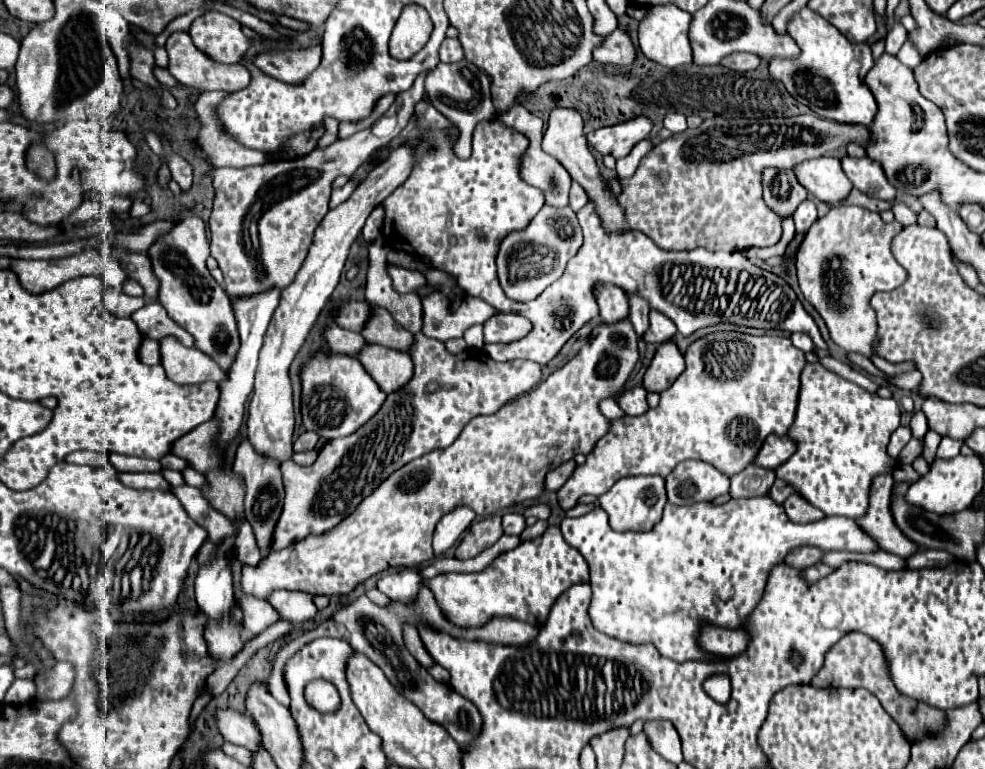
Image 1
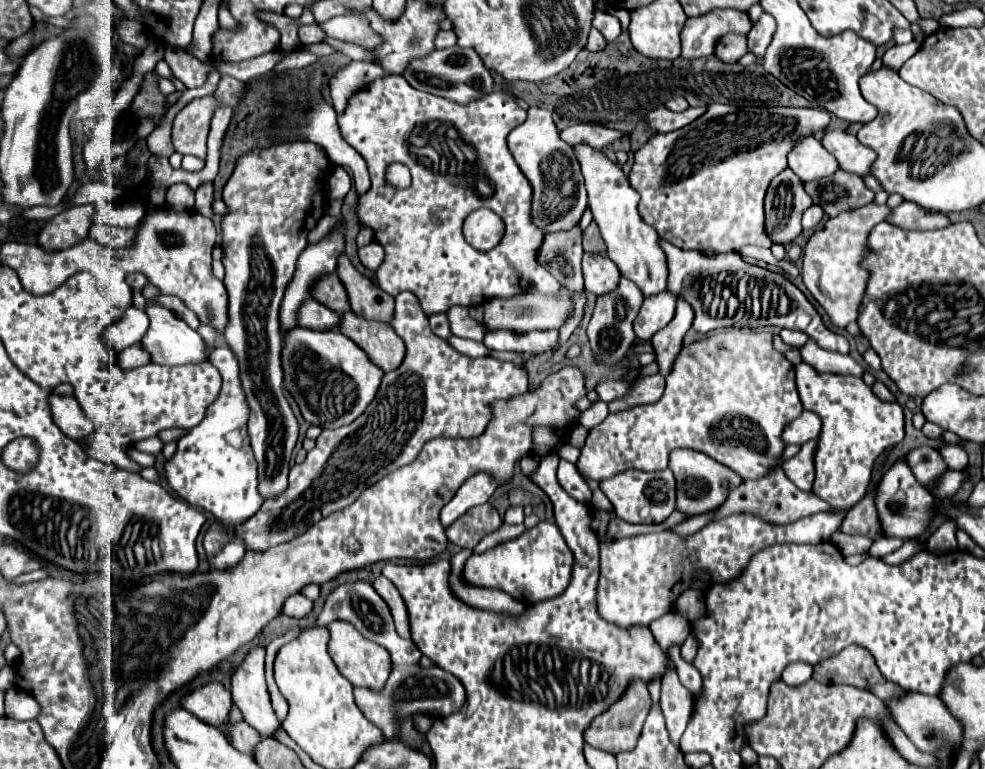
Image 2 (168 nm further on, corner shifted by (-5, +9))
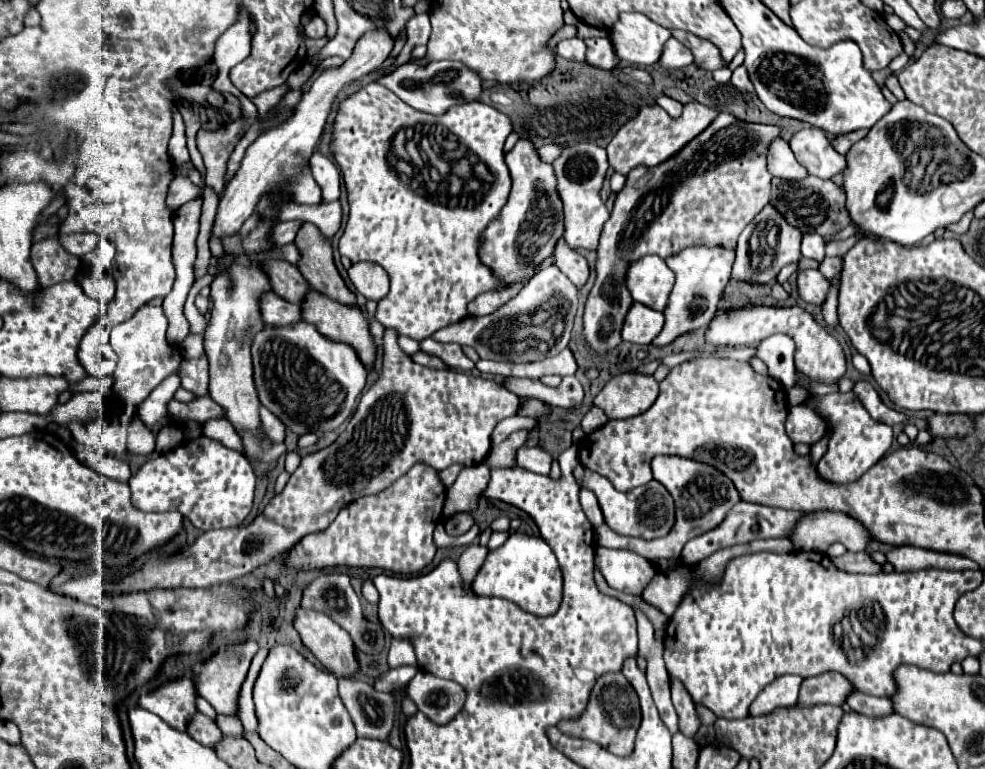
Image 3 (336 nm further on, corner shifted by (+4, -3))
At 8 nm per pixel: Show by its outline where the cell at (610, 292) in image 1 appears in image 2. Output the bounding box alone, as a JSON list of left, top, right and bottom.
[582,252,620,296]

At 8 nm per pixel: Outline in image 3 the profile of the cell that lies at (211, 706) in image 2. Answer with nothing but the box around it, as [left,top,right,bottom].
[139,678,197,728]

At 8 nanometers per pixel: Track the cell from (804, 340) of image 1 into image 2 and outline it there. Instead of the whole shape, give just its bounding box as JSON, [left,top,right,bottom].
[780,330,808,346]

